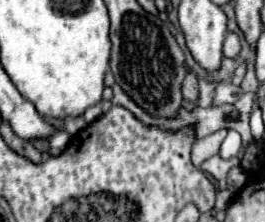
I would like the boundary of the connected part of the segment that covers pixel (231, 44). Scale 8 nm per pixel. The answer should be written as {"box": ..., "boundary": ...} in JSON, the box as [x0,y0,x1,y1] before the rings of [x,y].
{"box":[223,32,241,58],"boundary":[[[229,32],[229,36],[225,36],[225,42],[223,42],[223,56],[237,58],[239,56],[239,50],[241,50],[239,36],[235,32]]]}

